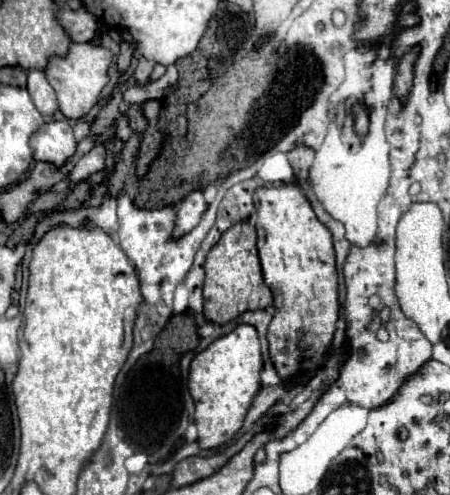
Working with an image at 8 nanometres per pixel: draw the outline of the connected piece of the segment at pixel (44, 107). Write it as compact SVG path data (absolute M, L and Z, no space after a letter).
M27 71L29 75L29 83L27 83L27 91L37 107L37 111L43 117L51 117L57 111L57 97L53 87L49 85L49 81L45 79L43 71Z

